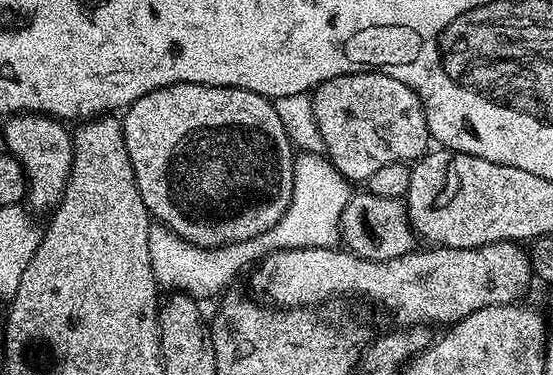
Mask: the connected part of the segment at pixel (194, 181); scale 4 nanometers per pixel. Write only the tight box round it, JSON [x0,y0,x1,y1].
[121,83,295,247]

